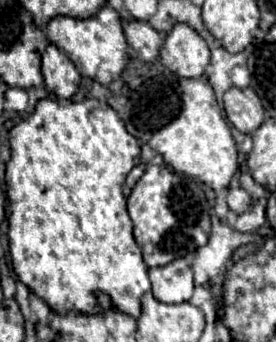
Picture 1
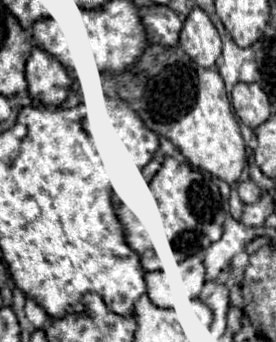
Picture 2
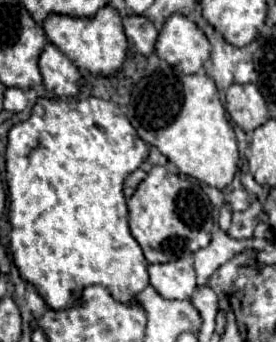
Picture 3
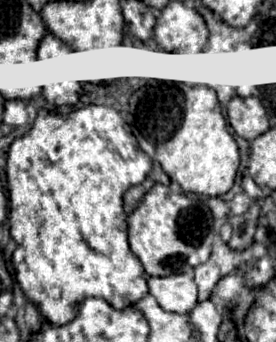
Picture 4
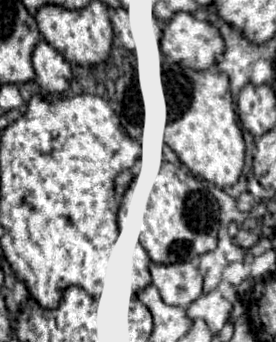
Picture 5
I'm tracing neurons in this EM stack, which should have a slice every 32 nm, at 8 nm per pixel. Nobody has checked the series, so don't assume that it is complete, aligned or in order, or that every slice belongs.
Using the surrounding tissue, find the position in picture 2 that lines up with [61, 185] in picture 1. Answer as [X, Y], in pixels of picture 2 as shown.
[42, 194]

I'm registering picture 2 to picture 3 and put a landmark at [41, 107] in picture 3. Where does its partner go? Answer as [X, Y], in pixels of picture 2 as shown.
[24, 115]

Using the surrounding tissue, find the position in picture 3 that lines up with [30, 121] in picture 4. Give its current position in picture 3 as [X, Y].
[29, 106]

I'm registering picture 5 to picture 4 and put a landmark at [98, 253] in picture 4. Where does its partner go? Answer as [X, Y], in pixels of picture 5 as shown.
[86, 239]

